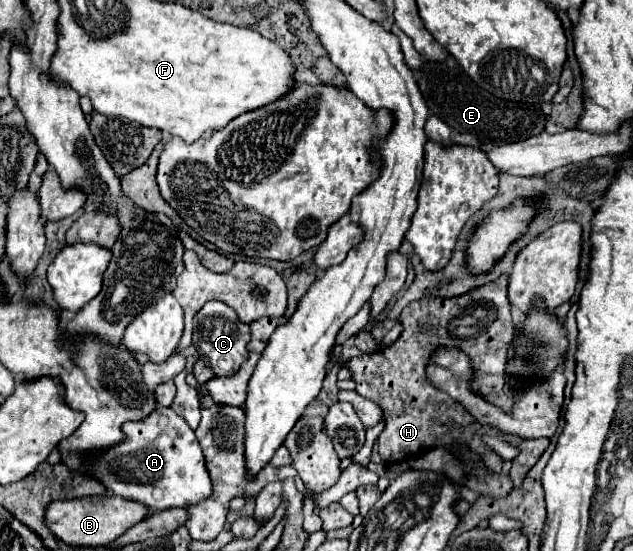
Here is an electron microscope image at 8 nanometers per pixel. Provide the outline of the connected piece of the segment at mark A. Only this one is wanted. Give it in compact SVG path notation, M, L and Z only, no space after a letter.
M170 407L154 411L146 421L122 425L126 441L86 461L86 469L104 487L124 499L138 501L154 511L196 505L212 495L212 481L194 431Z

